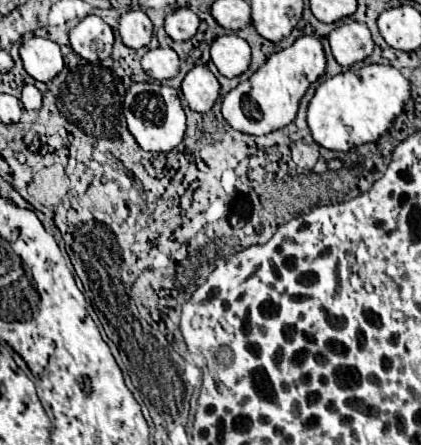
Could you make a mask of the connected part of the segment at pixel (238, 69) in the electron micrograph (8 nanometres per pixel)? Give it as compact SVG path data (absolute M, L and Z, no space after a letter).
M235 33L221 35L211 45L211 57L215 67L225 77L239 77L249 69L251 47Z

